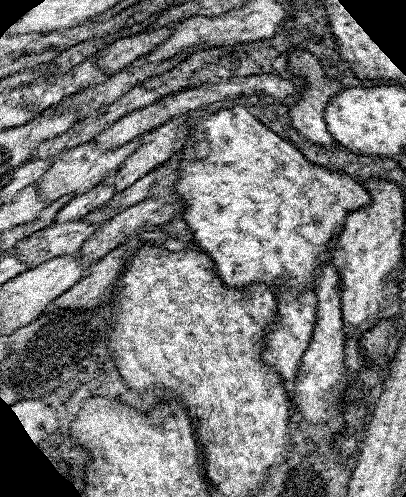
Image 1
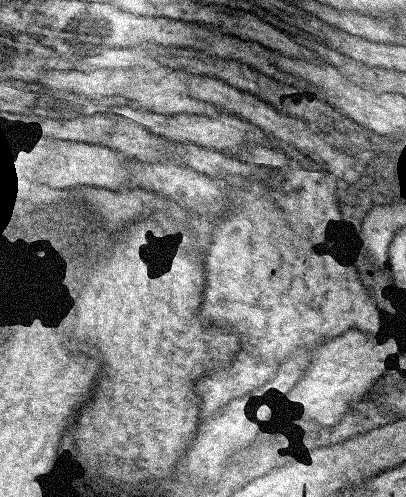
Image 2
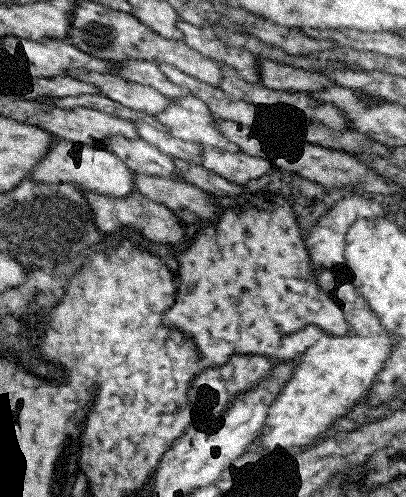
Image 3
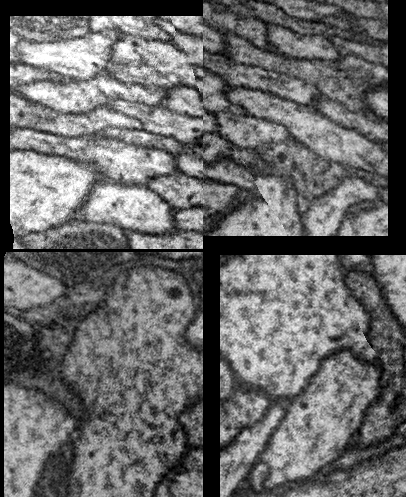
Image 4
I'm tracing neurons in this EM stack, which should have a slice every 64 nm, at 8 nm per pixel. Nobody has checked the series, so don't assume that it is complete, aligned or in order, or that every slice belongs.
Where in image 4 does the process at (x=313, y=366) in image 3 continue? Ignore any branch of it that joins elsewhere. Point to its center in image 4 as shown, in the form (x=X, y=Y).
(x=321, y=423)

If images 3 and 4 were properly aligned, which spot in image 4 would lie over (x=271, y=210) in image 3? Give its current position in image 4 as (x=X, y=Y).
(x=272, y=174)

